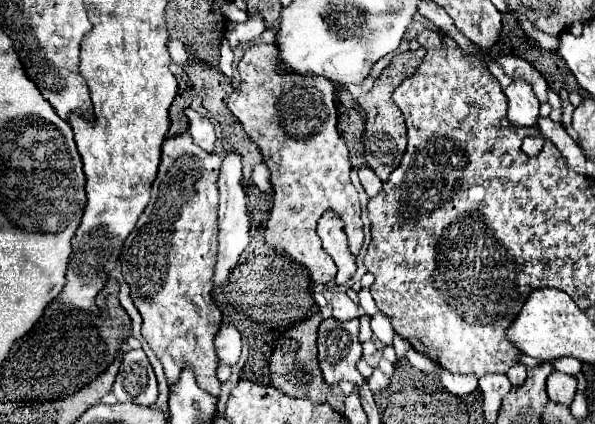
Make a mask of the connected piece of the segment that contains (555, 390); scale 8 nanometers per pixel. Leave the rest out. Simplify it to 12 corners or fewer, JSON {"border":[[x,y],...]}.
{"border":[[552,372],[546,380],[548,398],[570,406],[576,378]]}

